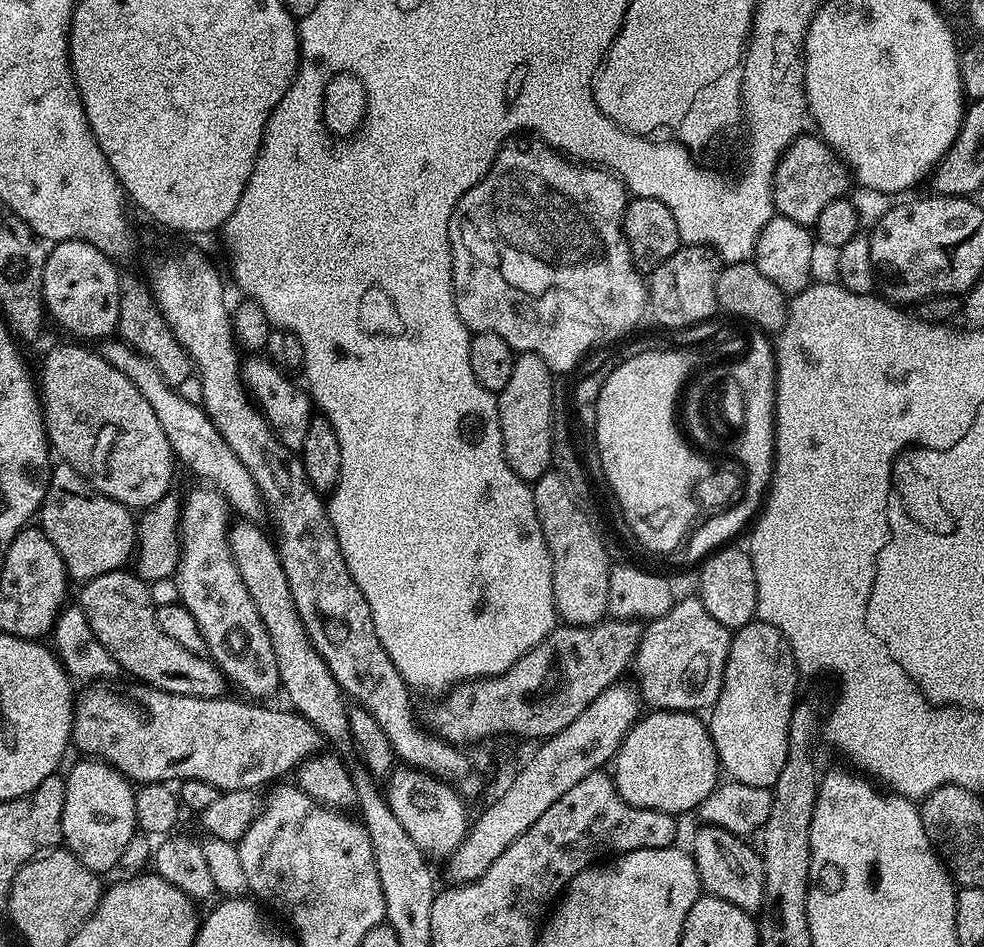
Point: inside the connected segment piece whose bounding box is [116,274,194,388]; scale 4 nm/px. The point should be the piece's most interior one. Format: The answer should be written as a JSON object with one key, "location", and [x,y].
{"location":[140,326]}

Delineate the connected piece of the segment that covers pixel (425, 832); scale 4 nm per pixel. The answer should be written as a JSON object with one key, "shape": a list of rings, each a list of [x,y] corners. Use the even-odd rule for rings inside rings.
{"shape":[[[407,766],[395,767],[386,783],[384,793],[387,804],[414,844],[434,860],[451,856],[453,850],[463,842],[470,827],[470,815],[466,812],[463,797],[436,777]]]}

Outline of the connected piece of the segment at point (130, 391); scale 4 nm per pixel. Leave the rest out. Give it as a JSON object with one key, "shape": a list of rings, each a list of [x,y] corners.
{"shape":[[[60,344],[57,348],[50,349],[48,357],[44,360],[44,369],[38,372],[38,392],[42,397],[44,430],[48,433],[48,443],[54,449],[55,455],[57,452],[63,463],[70,465],[74,470],[78,470],[78,474],[86,477],[99,492],[114,498],[120,504],[125,504],[130,510],[143,510],[162,499],[173,487],[172,475],[175,474],[176,468],[178,469],[178,461],[172,454],[172,447],[166,438],[166,434],[162,434],[162,425],[158,423],[158,417],[154,414],[154,410],[150,410],[150,402],[146,402],[146,398],[142,398],[142,394],[138,394],[136,387],[122,373],[114,370],[114,366],[110,366],[110,362],[103,360],[99,351],[92,349],[91,352],[90,349],[79,348],[76,344]]]}

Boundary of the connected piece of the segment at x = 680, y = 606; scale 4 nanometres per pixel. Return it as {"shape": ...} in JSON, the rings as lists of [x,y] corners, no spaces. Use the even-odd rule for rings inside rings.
{"shape":[[[692,594],[677,599],[673,606],[662,618],[647,621],[646,627],[640,633],[640,644],[636,647],[634,657],[635,683],[638,685],[640,699],[649,709],[667,710],[669,712],[699,713],[700,708],[711,709],[720,696],[724,685],[724,671],[728,654],[732,651],[733,633],[722,622],[710,615],[710,610],[702,606],[699,595]]]}

